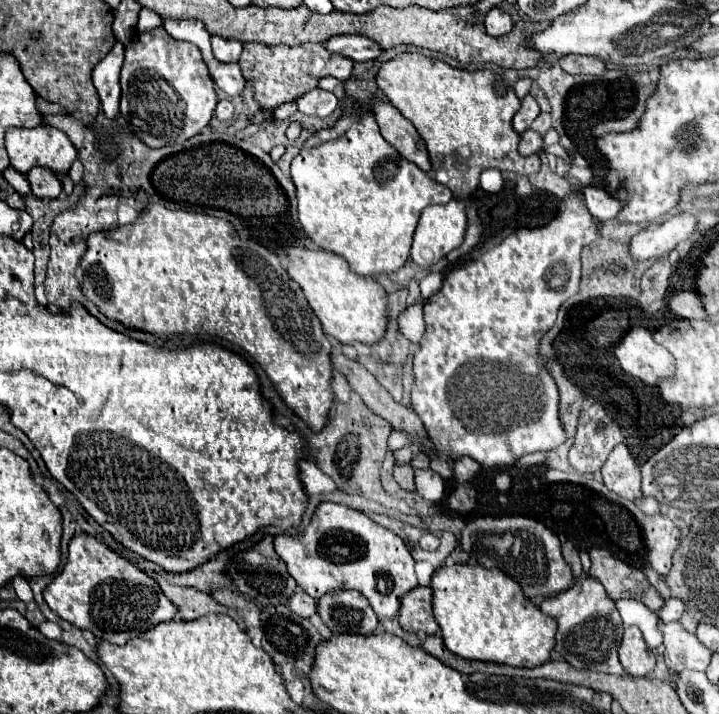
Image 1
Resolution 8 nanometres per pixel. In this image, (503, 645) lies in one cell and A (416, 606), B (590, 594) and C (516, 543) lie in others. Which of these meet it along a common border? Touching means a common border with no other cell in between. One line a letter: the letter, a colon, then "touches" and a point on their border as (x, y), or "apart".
A: touches (432, 611)
B: touches (553, 619)
C: touches (509, 577)

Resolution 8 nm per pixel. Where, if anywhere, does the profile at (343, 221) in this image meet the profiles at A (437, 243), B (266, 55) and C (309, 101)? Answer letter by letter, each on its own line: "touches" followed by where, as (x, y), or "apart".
A: touches (417, 224)
B: touches (332, 76)
C: touches (332, 92)

